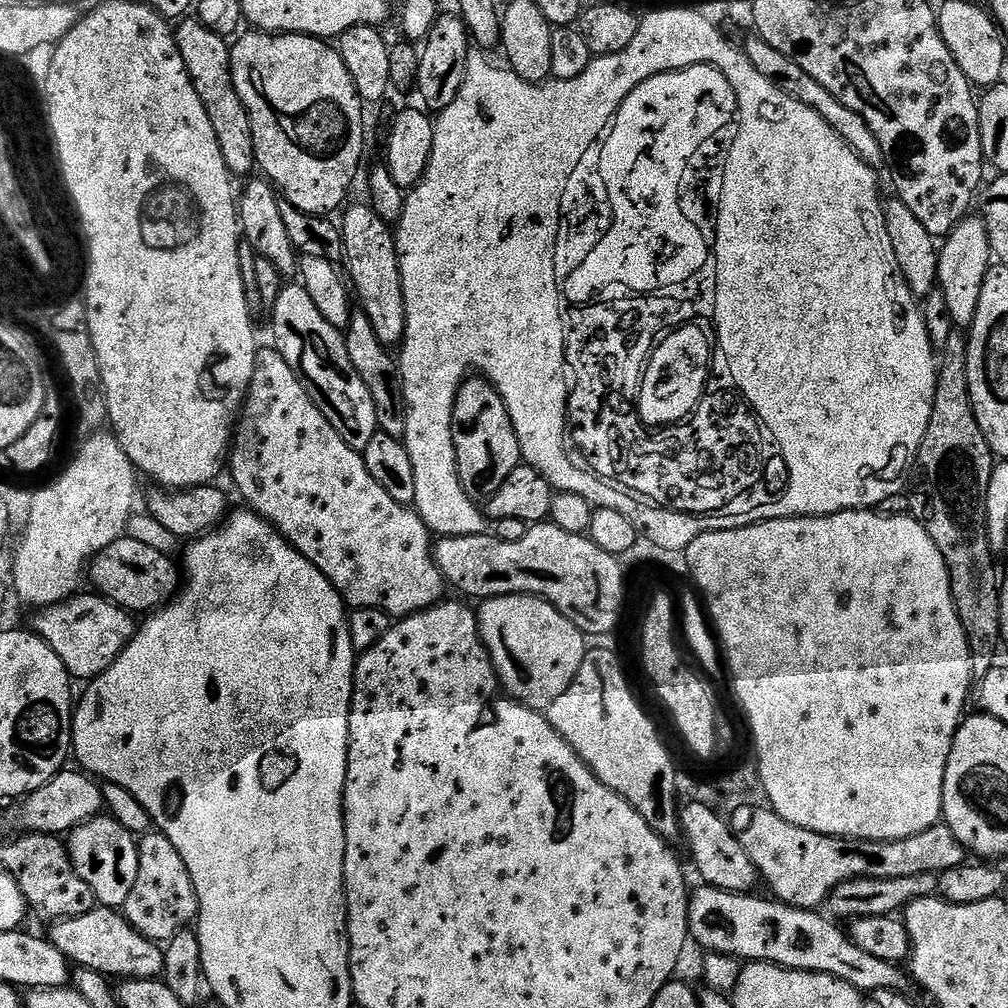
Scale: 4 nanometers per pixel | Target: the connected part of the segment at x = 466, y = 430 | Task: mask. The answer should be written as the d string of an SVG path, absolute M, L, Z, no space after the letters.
M465 379L456 395L450 448L456 451L454 475L463 495L476 502L484 502L495 494L506 478L510 478L515 468L521 467L522 457L514 422L499 390L486 379L472 379Z

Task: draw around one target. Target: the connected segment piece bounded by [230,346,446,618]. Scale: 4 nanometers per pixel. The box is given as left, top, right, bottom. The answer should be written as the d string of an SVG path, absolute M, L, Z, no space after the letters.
M261 347L256 353L254 378L248 387L248 396L244 399L244 407L240 410L238 423L234 429L234 439L230 445L230 472L231 468L232 480L236 483L241 498L248 503L245 505L271 522L307 560L314 566L318 566L318 570L322 570L322 574L336 587L336 593L344 600L349 609L377 608L387 616L403 618L421 612L423 608L437 603L445 595L443 592L444 588L446 589L446 581L433 556L434 536L422 522L420 513L409 505L394 502L394 498L390 498L390 494L386 494L386 490L382 490L382 486L378 486L378 482L374 482L370 470L366 470L363 455L357 449L351 448L340 437L338 430L334 430L334 426L330 426L330 422L326 422L326 414L322 414L322 410L318 410L318 406L314 406L314 398L310 398L310 394L306 394L306 386L302 386L298 374L290 366L290 362L286 362L286 358L282 358L282 354L277 352L275 347Z

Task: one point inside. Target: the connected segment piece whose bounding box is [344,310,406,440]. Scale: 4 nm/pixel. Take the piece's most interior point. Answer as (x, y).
(381, 372)

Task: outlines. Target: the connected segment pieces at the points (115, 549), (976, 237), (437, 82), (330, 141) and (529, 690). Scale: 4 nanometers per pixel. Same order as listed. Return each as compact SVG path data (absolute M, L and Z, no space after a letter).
M125 534L110 542L90 561L90 580L99 595L113 600L133 614L151 614L164 607L176 595L182 584L182 572L171 555L160 553L154 546L146 546Z
M983 215L965 216L954 230L943 237L939 245L938 290L946 294L946 306L950 309L953 325L960 330L971 329L974 314L978 310L978 298L982 298L982 282L986 282L988 269L993 267L994 257Z
M455 11L437 15L422 47L419 49L420 65L415 80L415 91L420 91L424 99L423 107L429 113L438 114L458 98L458 90L462 90L462 82L466 78L468 60L472 57L474 45L468 35L466 22Z
M246 32L231 45L232 77L250 114L259 171L264 171L261 173L279 189L283 199L298 206L298 210L328 216L347 198L364 156L365 101L356 93L354 78L350 78L339 51L321 37L299 36L297 32Z
M507 595L490 597L481 603L476 612L476 621L480 624L480 641L488 652L492 665L496 668L496 676L512 699L528 708L547 710L551 704L558 702L562 694L574 682L578 674L578 666L582 666L586 651L586 636L581 630L564 617L558 609L544 599L533 595Z

